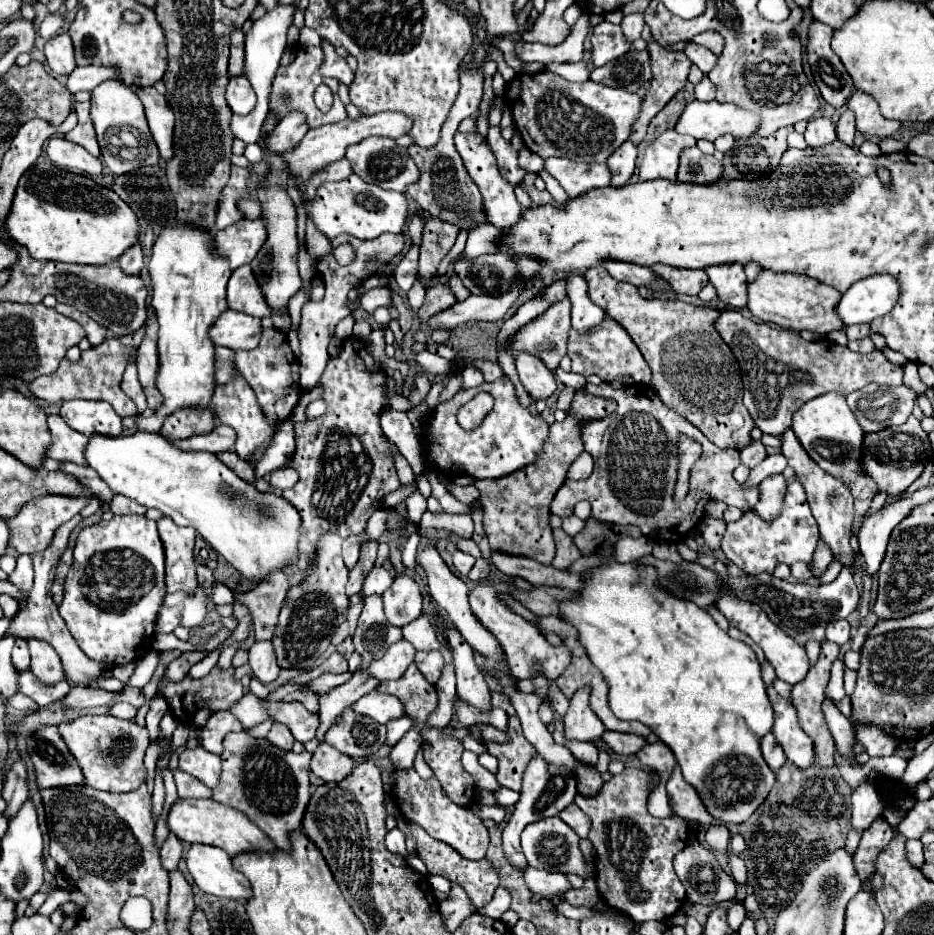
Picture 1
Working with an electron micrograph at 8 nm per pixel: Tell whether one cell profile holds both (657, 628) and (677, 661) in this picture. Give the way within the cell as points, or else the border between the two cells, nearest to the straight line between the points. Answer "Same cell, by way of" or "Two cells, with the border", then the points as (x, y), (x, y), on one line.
Same cell, by way of (668, 644)

